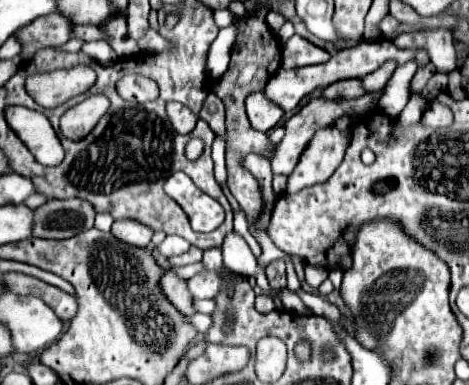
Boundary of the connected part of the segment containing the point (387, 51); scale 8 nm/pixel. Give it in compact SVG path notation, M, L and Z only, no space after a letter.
M370 40L370 42L360 42L356 46L350 48L342 48L338 50L328 62L324 64L316 64L316 66L304 66L304 68L294 68L294 70L284 70L280 68L266 84L264 88L264 96L268 96L268 100L276 102L276 106L280 106L284 112L294 110L300 100L304 96L310 96L312 92L316 92L318 88L326 88L338 80L346 80L346 78L360 78L366 76L370 72L374 72L376 68L380 68L380 64L384 64L384 60L394 60L398 66L406 64L408 60L416 60L418 66L430 62L428 52L426 50L400 50L396 48L390 40Z

